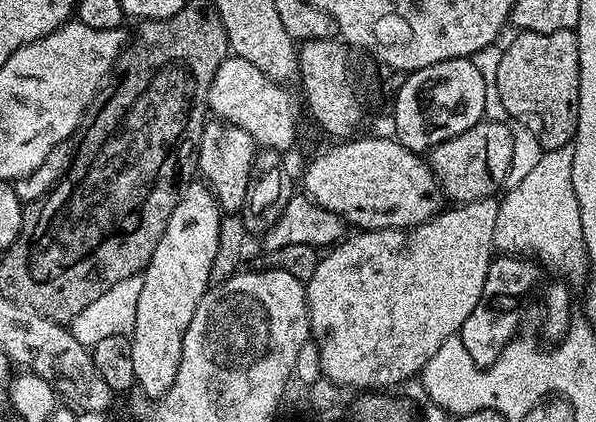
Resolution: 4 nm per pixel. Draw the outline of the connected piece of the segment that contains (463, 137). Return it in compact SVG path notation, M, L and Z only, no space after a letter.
M482 121L471 129L459 133L453 139L443 141L439 146L428 152L427 162L441 184L442 192L454 200L454 204L475 202L477 199L496 196L497 186L500 188L505 182L508 170L511 169L513 128L508 122Z

